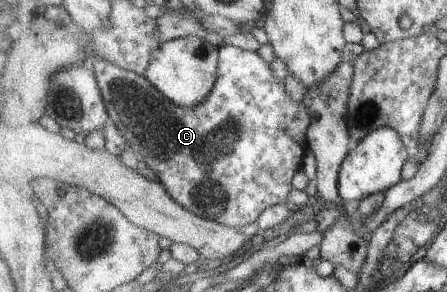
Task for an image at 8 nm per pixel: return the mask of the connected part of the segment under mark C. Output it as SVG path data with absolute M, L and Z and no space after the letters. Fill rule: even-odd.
M226 44L219 47L218 77L213 92L197 106L190 107L170 101L145 75L100 58L89 45L84 47L84 55L97 75L108 117L114 117L114 123L126 135L126 146L139 156L142 167L151 169L152 179L162 183L180 205L200 217L241 228L256 222L270 206L287 203L293 190L292 177L302 167L308 149L307 131L316 114L303 101L296 103L286 93L283 82L274 79L269 63L258 53Z

